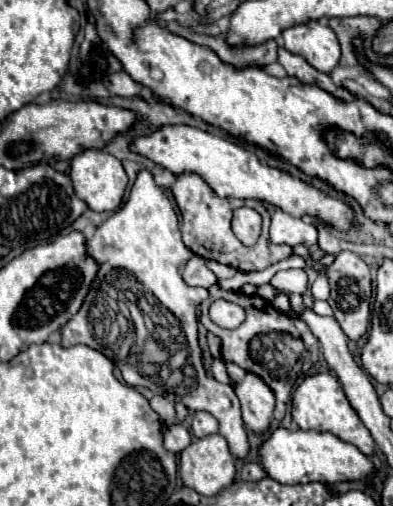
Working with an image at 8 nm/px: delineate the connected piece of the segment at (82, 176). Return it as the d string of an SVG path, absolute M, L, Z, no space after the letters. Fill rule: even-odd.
M87 149L71 159L69 177L75 189L75 195L83 199L91 211L115 211L125 195L127 189L127 175L119 159L101 151L101 149Z

